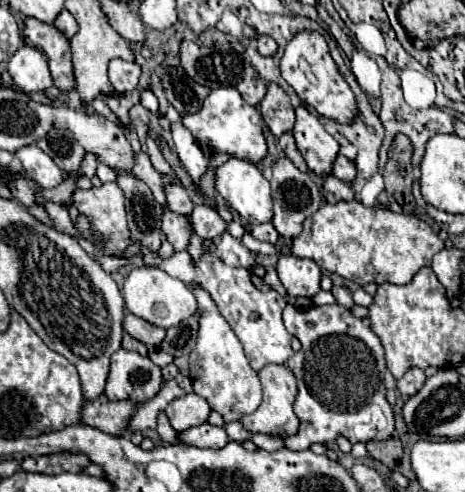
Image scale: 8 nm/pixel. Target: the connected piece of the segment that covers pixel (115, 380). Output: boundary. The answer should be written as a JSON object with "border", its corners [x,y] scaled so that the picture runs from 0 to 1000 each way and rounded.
{"border":[[[252,711],[239,724],[239,756],[226,780],[226,805],[239,813],[282,813],[308,825],[333,809],[355,780],[346,748],[299,715]]]}

